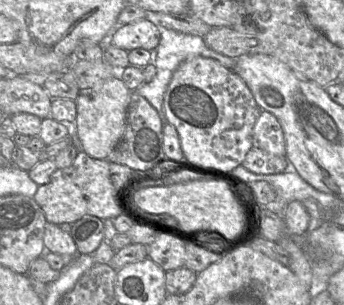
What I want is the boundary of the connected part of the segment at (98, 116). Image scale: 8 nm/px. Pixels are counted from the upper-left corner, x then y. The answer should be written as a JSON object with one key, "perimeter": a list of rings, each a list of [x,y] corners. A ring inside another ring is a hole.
{"perimeter":[[[114,76],[92,90],[82,91],[75,99],[75,128],[82,151],[100,160],[107,159],[113,152],[124,135],[131,92],[119,76]]]}

